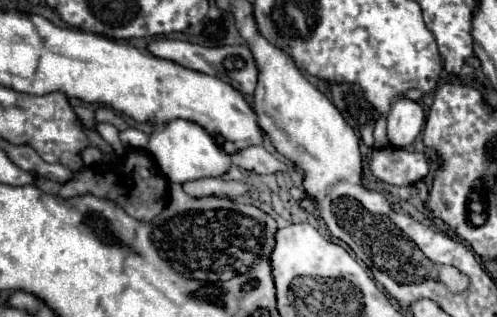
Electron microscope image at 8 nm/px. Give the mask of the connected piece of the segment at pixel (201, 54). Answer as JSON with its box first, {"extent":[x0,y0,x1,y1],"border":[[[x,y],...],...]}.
{"extent":[146,39,258,95],"border":[[[154,39],[148,43],[146,47],[152,55],[158,55],[162,59],[170,59],[182,67],[194,69],[194,71],[202,71],[206,75],[214,75],[226,83],[230,83],[232,87],[236,87],[238,91],[242,91],[244,95],[252,95],[256,89],[256,79],[258,79],[258,69],[254,63],[254,57],[250,53],[250,49],[246,45],[236,45],[236,47],[202,47],[202,45],[194,45],[188,41],[170,40],[170,39]]]}

